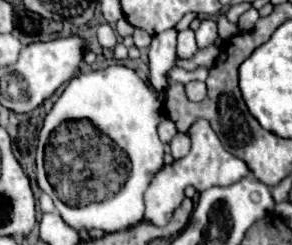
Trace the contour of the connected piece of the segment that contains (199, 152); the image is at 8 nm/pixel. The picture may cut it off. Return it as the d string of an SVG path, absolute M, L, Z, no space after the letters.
M197 120L193 124L193 128L189 130L189 136L191 136L191 152L181 158L181 160L175 160L173 164L169 166L163 166L161 172L157 172L157 176L151 180L147 192L145 192L145 220L151 222L151 224L157 224L157 226L165 226L173 212L181 206L181 200L183 200L183 190L187 186L193 186L197 192L203 192L207 188L213 188L213 186L229 186L249 173L249 168L241 159L231 156L223 144L219 142L217 134L211 130L209 122L207 120Z

